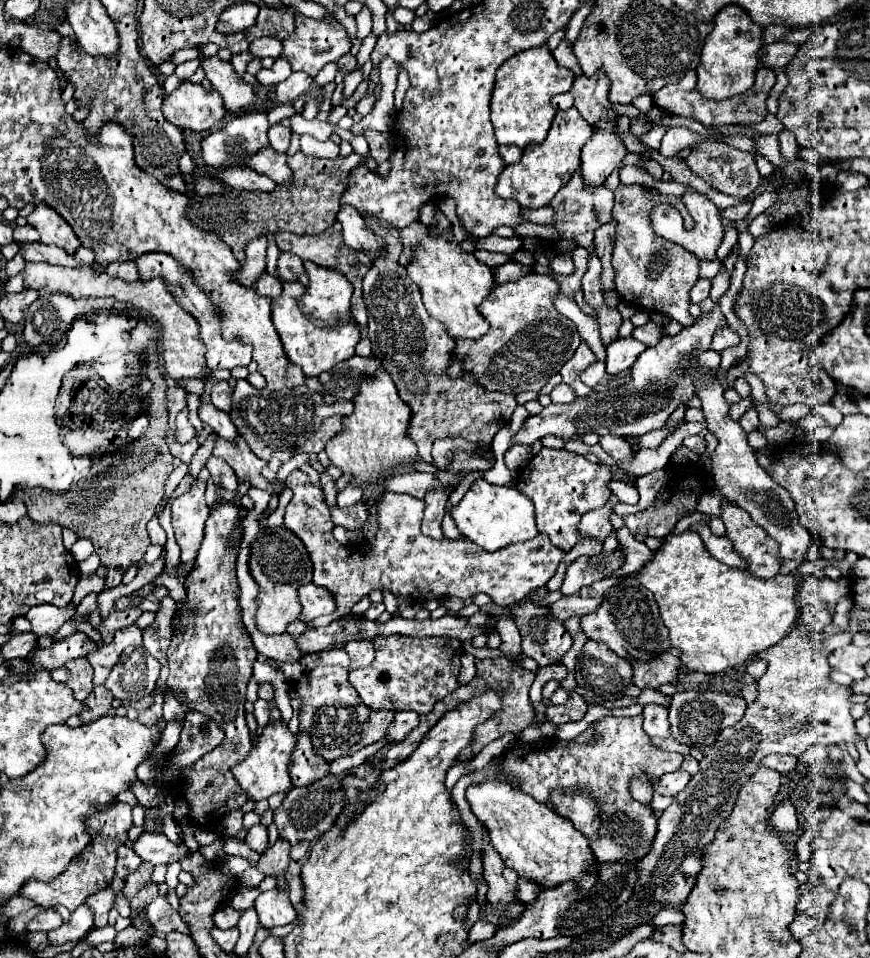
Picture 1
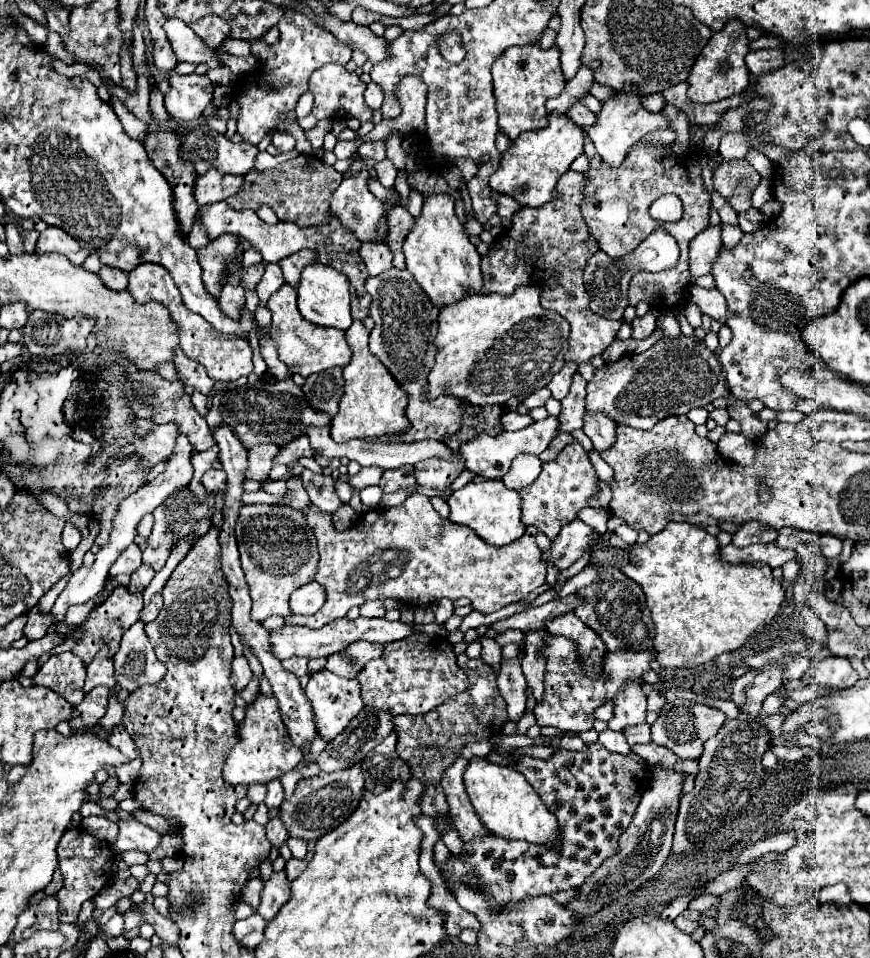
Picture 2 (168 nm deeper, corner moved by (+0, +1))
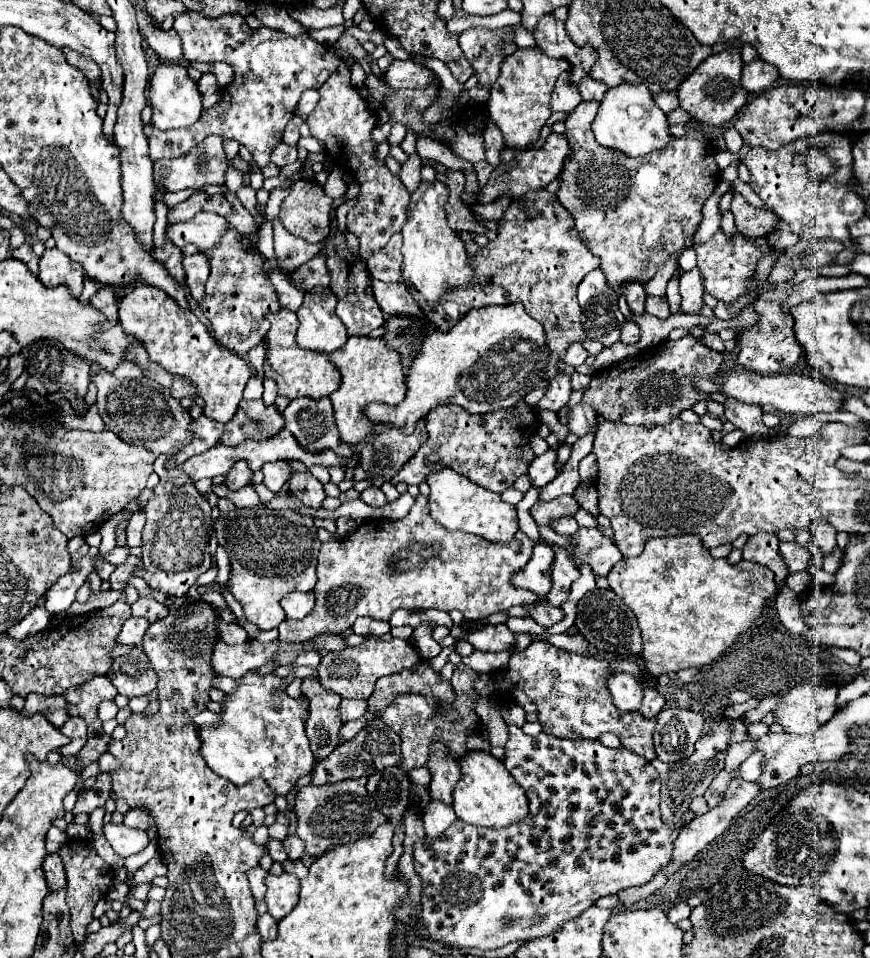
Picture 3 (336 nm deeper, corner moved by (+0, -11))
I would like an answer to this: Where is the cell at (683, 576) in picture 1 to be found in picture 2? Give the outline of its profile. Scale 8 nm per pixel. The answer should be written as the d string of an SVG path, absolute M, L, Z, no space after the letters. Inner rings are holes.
M668 523L660 533L652 535L648 543L634 545L630 563L622 573L634 579L646 593L648 609L656 625L654 649L658 651L658 663L662 667L696 667L716 659L720 653L740 649L754 633L766 629L774 621L784 601L782 583L772 577L770 567L730 565L720 561L716 537L690 523Z

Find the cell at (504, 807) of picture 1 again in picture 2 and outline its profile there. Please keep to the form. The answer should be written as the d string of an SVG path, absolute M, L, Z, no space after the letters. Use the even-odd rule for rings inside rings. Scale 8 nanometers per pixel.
M486 757L472 759L464 771L464 785L476 815L492 835L500 835L502 839L524 839L528 843L540 843L546 847L560 847L556 817L548 811L548 807L544 807L540 795L532 791L532 785L524 779L524 775L512 767L494 765Z

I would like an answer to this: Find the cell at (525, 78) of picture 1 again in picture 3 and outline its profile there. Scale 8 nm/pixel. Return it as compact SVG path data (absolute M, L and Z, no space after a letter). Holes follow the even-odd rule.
M540 47L516 49L512 55L504 57L500 65L500 77L492 85L486 107L488 107L490 119L502 131L506 147L524 149L526 145L534 143L540 137L540 131L546 119L552 115L550 111L552 87L558 75L564 73L566 69L570 69L570 63L566 59L548 57L544 51L540 51Z

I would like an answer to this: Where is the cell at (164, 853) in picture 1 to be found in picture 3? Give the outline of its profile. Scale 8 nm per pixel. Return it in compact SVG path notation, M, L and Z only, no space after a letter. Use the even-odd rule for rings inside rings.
M104 823L102 827L104 837L108 839L110 847L120 855L120 857L130 857L134 853L140 853L148 845L148 835L140 829L126 827L124 823Z

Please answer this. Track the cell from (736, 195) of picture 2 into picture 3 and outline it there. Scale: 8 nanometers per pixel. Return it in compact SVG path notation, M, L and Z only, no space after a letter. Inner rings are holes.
M734 193L730 209L736 217L736 229L750 239L766 237L778 227L778 217L772 211L752 207L740 193Z

